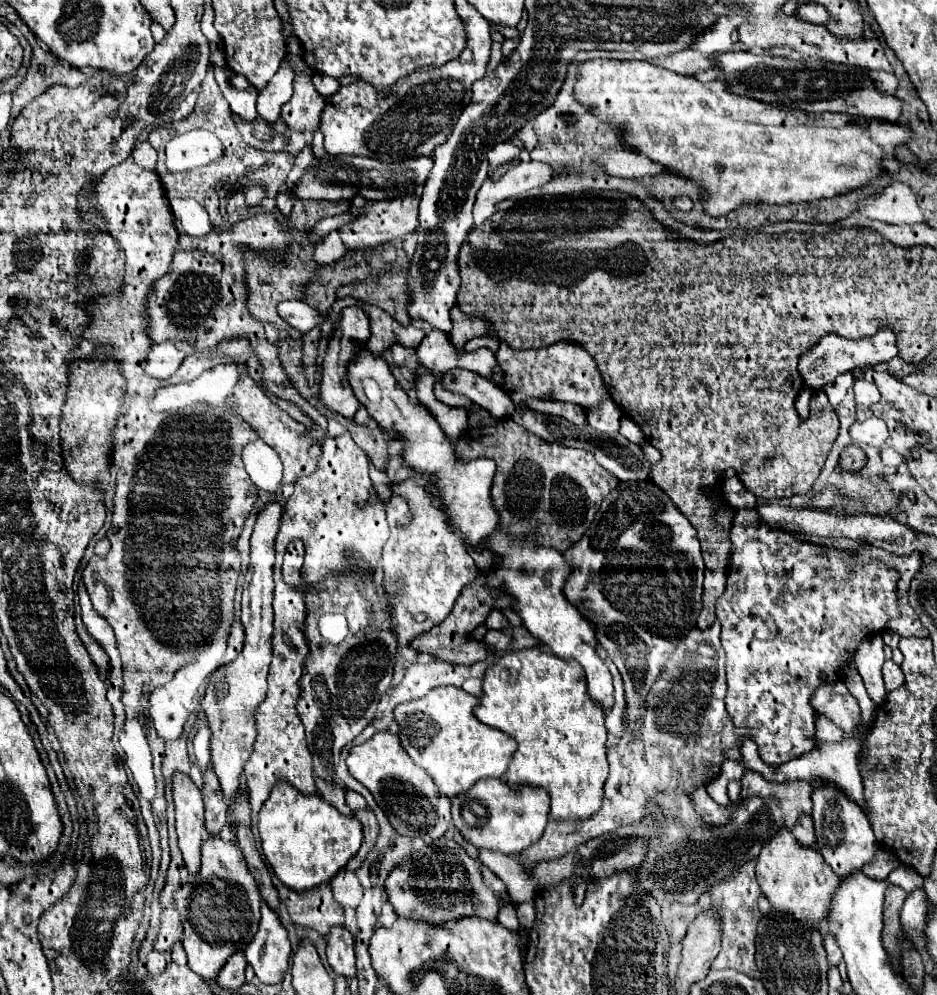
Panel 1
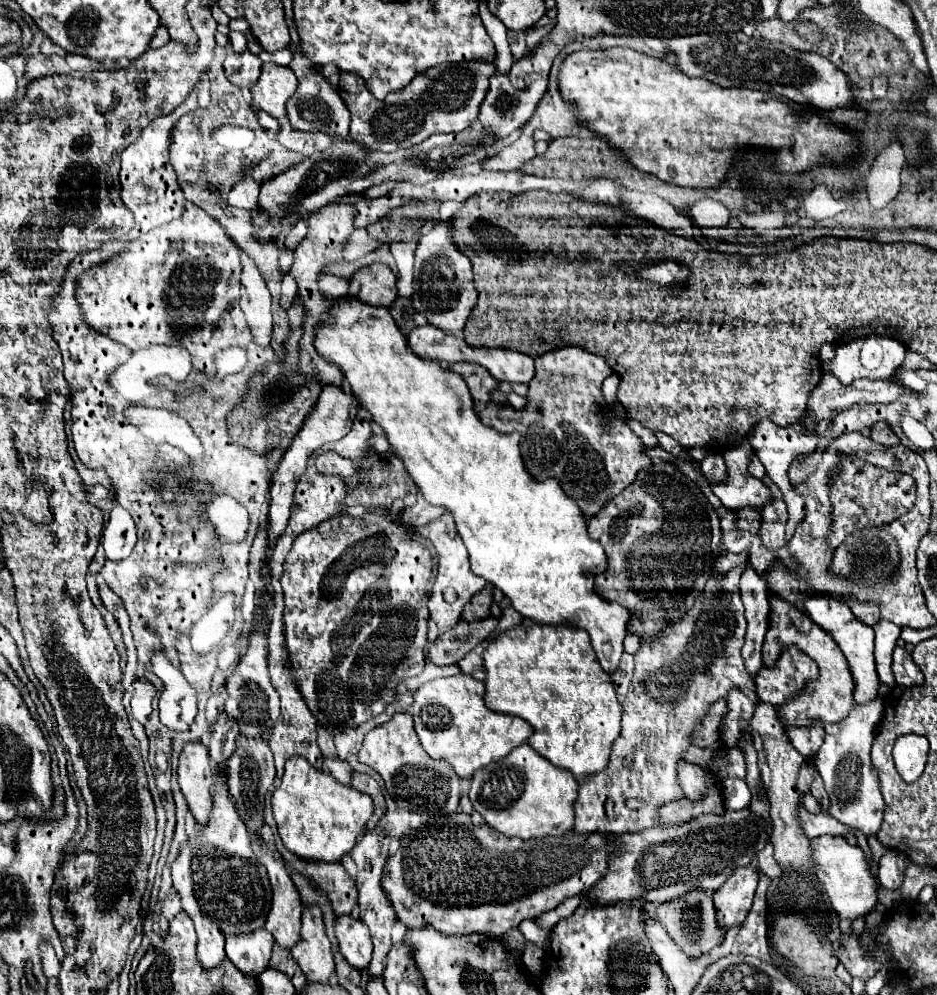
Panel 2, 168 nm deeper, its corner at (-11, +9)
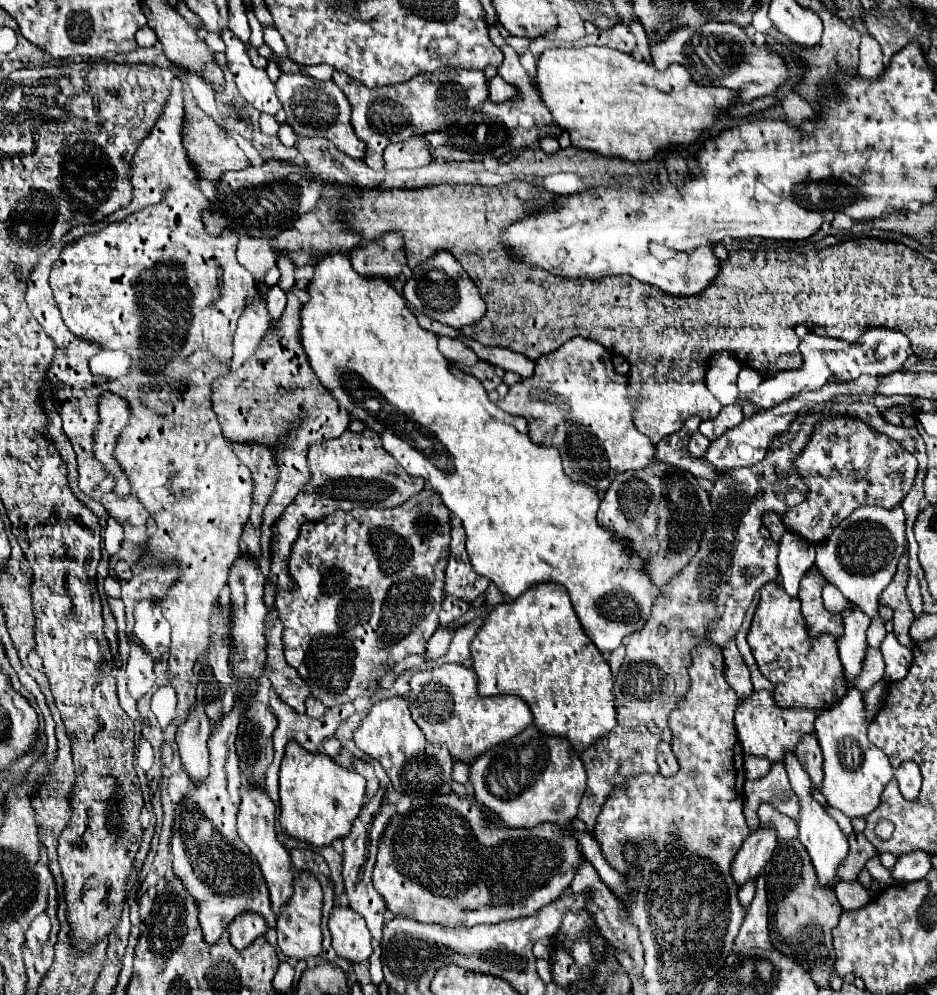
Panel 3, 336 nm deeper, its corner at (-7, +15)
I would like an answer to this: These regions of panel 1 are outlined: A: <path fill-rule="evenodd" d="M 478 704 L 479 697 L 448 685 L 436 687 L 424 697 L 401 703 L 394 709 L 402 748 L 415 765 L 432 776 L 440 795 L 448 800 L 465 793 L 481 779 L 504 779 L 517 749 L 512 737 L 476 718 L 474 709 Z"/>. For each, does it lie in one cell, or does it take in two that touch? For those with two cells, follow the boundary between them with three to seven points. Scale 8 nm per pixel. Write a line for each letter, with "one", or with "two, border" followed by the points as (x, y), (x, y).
A: one

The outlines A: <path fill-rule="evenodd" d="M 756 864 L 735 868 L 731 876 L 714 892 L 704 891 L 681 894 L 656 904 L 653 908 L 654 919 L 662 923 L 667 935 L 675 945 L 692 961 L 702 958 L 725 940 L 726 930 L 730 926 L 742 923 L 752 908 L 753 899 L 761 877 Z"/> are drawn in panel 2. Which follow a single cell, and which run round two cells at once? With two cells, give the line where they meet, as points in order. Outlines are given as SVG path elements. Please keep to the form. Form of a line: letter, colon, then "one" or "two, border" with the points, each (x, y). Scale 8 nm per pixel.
A: two, border (714, 892), (713, 904), (716, 908), (717, 918), (726, 929)

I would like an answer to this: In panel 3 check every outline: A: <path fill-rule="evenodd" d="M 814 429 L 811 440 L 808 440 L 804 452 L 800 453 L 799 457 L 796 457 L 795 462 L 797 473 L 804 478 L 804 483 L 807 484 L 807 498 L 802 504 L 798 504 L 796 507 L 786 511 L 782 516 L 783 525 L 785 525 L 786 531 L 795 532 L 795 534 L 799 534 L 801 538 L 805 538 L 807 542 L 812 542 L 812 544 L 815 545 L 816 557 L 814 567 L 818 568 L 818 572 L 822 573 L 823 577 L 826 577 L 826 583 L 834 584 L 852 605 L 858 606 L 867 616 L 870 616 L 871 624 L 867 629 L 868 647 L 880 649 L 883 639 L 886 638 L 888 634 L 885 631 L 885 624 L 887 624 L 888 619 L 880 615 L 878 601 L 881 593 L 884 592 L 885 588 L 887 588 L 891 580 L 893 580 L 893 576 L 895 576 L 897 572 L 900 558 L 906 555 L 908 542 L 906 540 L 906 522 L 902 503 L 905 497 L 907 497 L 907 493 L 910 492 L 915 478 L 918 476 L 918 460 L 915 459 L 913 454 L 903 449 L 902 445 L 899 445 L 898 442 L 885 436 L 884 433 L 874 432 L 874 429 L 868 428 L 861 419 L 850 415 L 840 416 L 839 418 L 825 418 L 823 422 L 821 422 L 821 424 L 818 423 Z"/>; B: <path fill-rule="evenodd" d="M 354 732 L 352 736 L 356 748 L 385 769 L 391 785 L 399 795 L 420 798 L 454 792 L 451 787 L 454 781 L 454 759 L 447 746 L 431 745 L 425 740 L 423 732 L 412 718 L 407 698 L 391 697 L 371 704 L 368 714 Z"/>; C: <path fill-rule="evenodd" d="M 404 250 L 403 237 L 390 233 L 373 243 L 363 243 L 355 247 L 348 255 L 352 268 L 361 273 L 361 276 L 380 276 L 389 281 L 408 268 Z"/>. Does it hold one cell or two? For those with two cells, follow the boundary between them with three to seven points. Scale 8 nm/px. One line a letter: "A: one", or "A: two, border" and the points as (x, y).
A: two, border (901, 505), (896, 504), (890, 508), (876, 505), (856, 507), (828, 536), (815, 545)
B: one
C: one

